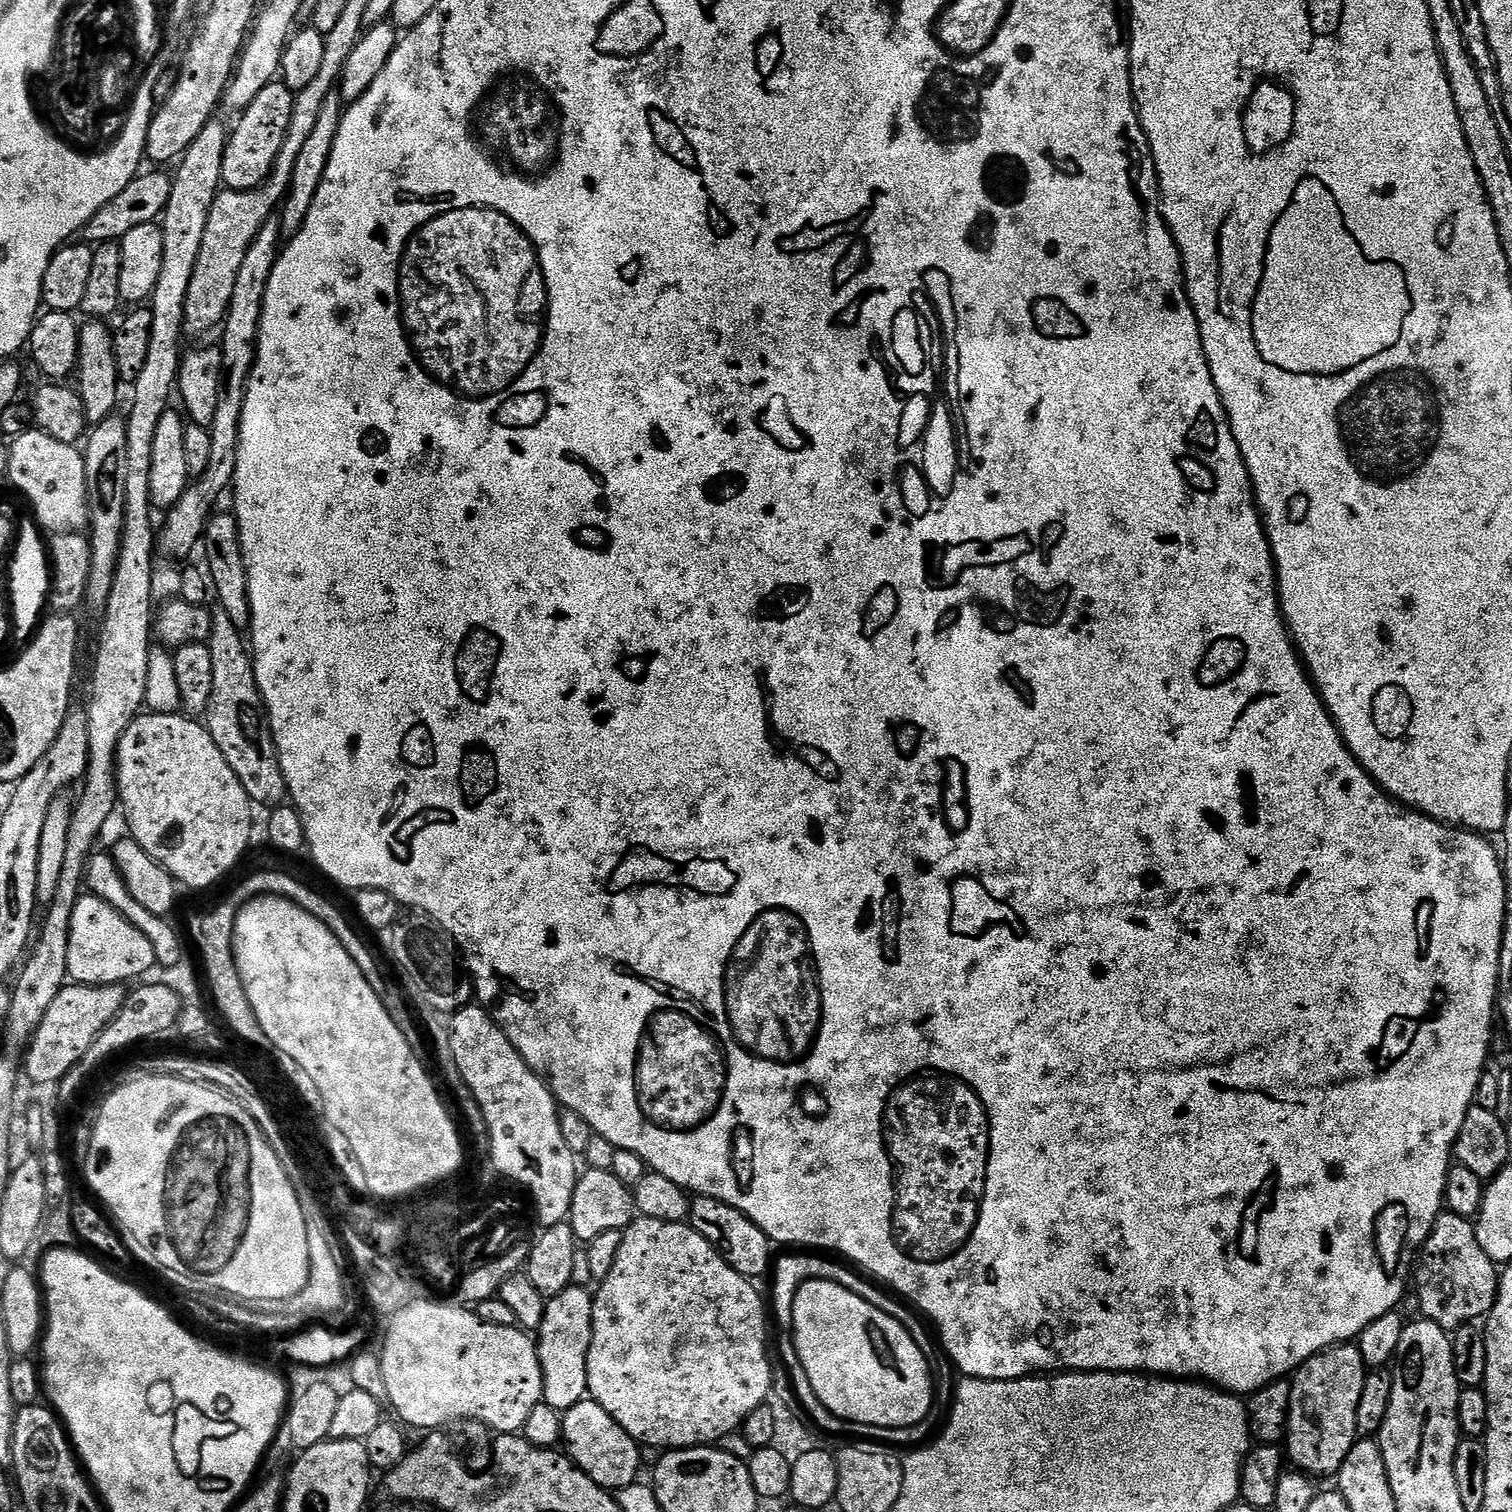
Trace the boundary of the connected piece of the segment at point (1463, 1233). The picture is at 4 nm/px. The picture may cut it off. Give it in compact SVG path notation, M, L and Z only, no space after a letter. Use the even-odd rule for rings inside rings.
M1447 1210L1441 1211L1434 1222L1434 1230L1418 1253L1414 1288L1415 1284L1416 1300L1420 1303L1419 1315L1446 1330L1463 1328L1487 1317L1496 1305L1500 1278L1498 1265L1486 1258L1486 1250L1482 1250L1478 1243L1473 1221Z

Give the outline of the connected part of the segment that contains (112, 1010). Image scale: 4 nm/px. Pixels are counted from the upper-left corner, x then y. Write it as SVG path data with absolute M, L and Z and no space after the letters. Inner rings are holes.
M69 983L54 998L42 1026L33 1036L22 1060L22 1068L36 1084L59 1085L64 1075L79 1064L86 1050L94 1046L98 1034L124 1009L126 992L118 984Z

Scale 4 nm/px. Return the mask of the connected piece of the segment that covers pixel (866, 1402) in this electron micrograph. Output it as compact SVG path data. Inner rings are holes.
M808 1280L794 1294L790 1305L790 1316L792 1312L792 1333L790 1339L792 1345L796 1347L798 1358L802 1362L802 1370L806 1370L806 1378L812 1387L812 1393L822 1402L822 1406L829 1408L835 1416L848 1424L865 1424L866 1426L882 1426L883 1428L909 1428L918 1422L925 1420L932 1413L934 1403L934 1368L928 1363L927 1358L922 1354L918 1342L910 1338L910 1334L890 1314L878 1310L866 1298L862 1298L858 1293L852 1291L847 1283L836 1280Z

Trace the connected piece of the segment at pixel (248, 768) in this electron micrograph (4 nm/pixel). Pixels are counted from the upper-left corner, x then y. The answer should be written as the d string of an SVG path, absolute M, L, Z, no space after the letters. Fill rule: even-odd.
M222 610L212 612L213 629L207 641L210 658L214 658L214 690L210 690L210 706L206 713L206 727L214 746L222 750L222 758L230 762L230 770L242 782L253 805L280 806L289 799L286 778L280 765L280 755L272 737L268 711L256 681L256 667L252 665L249 645L242 630L234 626L230 614Z

